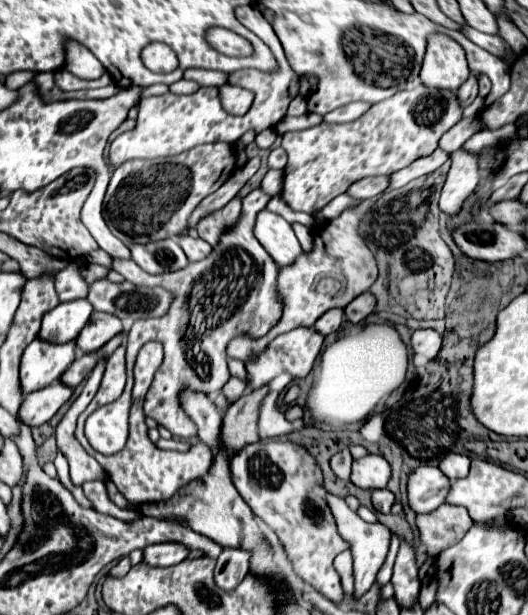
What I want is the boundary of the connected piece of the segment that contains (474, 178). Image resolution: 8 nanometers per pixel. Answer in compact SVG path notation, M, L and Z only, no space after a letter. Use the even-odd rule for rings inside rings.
M457 150L451 156L451 168L441 190L439 208L445 214L455 214L461 210L463 200L475 190L481 174L477 168L477 156L467 150Z

